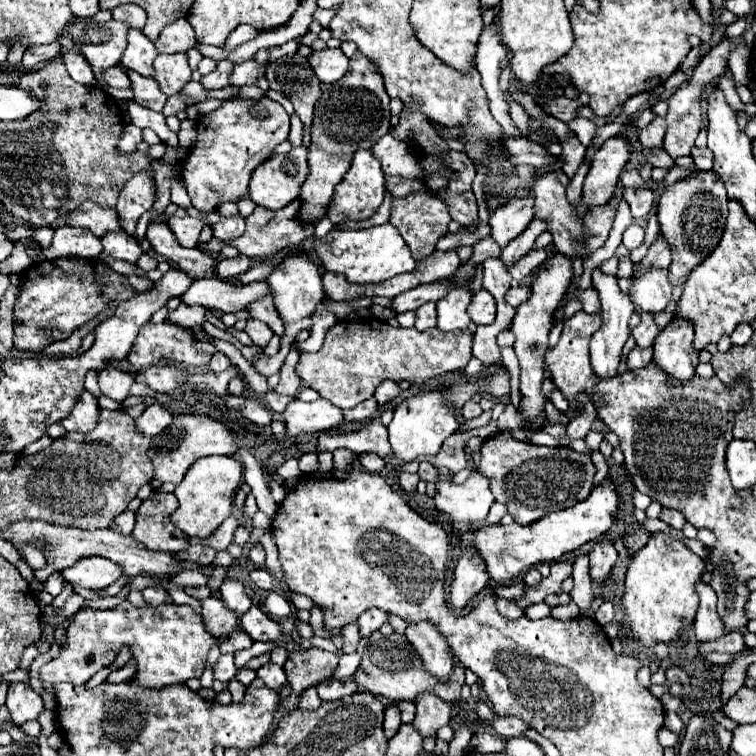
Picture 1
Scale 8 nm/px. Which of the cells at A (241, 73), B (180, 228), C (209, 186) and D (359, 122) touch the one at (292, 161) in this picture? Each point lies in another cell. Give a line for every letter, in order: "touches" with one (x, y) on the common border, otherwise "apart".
A: apart
B: apart
C: touches (253, 171)
D: touches (306, 174)

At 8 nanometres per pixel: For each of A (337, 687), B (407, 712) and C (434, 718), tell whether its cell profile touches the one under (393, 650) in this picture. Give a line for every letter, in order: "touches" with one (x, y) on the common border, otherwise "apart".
A: touches (355, 682)
B: touches (404, 700)
C: touches (435, 696)

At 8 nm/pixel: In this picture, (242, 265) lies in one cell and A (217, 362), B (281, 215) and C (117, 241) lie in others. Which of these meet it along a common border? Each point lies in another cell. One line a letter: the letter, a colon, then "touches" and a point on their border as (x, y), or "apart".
A: apart
B: touches (247, 255)
C: apart

